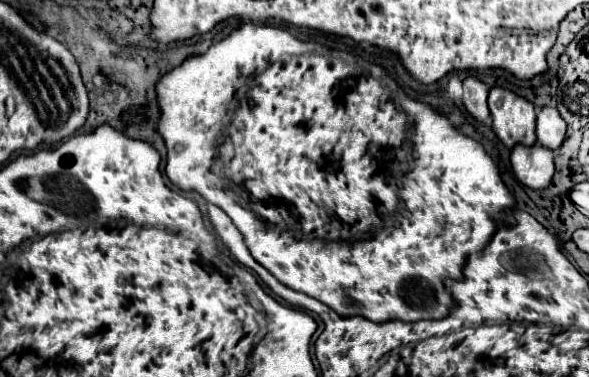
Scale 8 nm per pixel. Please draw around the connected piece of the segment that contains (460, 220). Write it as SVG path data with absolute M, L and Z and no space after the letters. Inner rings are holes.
M241 25L229 37L215 43L205 55L189 57L189 59L183 61L183 65L169 71L157 83L157 99L159 99L159 107L161 107L161 121L157 125L157 131L161 133L161 137L165 139L165 145L167 145L167 165L164 173L161 173L163 179L169 187L170 183L173 183L174 186L171 186L171 189L177 191L177 193L183 193L181 190L183 189L186 193L189 192L191 199L198 199L201 196L207 199L209 203L215 203L221 209L225 209L227 215L235 221L237 229L245 235L245 243L247 243L251 255L263 267L267 267L283 285L289 285L293 291L301 291L301 293L307 293L307 295L319 299L321 303L335 309L339 315L343 315L343 317L361 315L361 317L377 321L377 323L389 321L389 319L401 319L401 321L441 319L441 317L447 315L449 305L451 305L451 297L447 295L447 291L443 287L443 281L463 277L461 269L463 269L465 259L471 253L483 251L485 245L489 243L491 235L497 229L495 223L491 221L491 215L497 215L501 209L505 211L505 209L515 207L515 199L509 193L509 189L505 187L505 183L501 181L499 169L493 163L493 159L485 153L483 145L479 145L477 141L473 141L473 139L465 137L463 133L459 133L447 121L447 117L435 113L429 105L421 105L420 102L410 99L409 96L408 98L398 96L396 94L398 91L397 83L380 65L364 60L365 68L360 63L360 70L362 70L362 74L369 75L369 77L345 85L345 77L349 75L349 65L345 65L343 61L337 61L337 59L321 57L321 55L302 55L315 52L322 53L323 51L325 49L322 48L322 45L311 41L302 42L296 39L287 29L261 27L261 25ZM290 57L293 57L293 59L289 63L281 63L281 61ZM383 88L388 91L389 99L402 111L399 111L385 97ZM241 89L243 89L243 93L249 95L249 103L243 103L243 107L237 109L231 125L227 125L227 133L225 133L223 143L219 147L219 117L227 115L227 111L239 99ZM403 111L413 121L413 145L415 147L411 145L411 125L409 125L407 115ZM289 213L295 215L295 219L299 217L299 223L303 219L319 219L321 223L327 223L327 227L331 229L327 235L331 239L317 239L315 241L315 237L301 237L293 229L287 229L287 227L291 227Z

